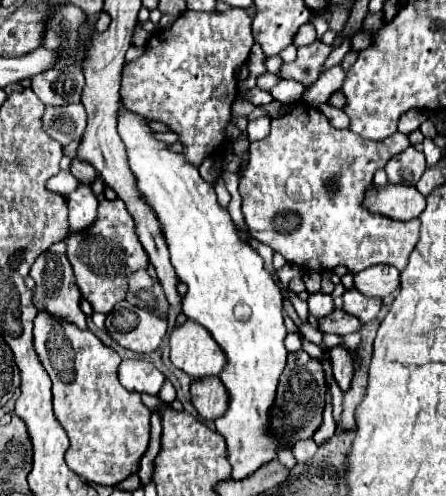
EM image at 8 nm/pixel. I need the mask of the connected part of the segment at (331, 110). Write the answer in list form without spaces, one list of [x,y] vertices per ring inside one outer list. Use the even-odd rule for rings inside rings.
[[[326,102],[326,104],[320,104],[320,106],[318,106],[318,110],[320,110],[322,114],[326,114],[326,118],[330,120],[330,124],[332,124],[334,128],[346,128],[346,126],[350,124],[348,116],[346,116],[340,108],[330,106],[328,102]]]

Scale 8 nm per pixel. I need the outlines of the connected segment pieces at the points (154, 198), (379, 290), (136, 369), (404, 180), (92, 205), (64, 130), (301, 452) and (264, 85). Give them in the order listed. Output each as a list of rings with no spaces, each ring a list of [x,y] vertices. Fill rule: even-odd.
[[[120,100],[120,112],[118,112],[118,134],[126,146],[128,154],[128,164],[130,170],[136,176],[136,188],[146,200],[146,204],[152,208],[156,214],[164,240],[170,250],[172,266],[176,268],[176,274],[180,282],[188,286],[188,292],[182,298],[182,312],[202,324],[212,338],[220,344],[220,348],[226,352],[226,368],[220,374],[222,384],[226,386],[230,394],[230,406],[228,412],[218,418],[216,432],[226,438],[228,444],[228,460],[232,464],[232,478],[242,480],[254,470],[258,470],[262,464],[270,462],[276,454],[276,440],[268,434],[268,412],[274,402],[278,378],[286,366],[286,356],[288,350],[284,346],[286,338],[286,328],[284,328],[284,314],[282,314],[282,294],[280,288],[276,286],[270,270],[264,266],[262,256],[240,238],[230,214],[226,208],[222,208],[216,200],[214,184],[206,182],[196,164],[190,164],[184,154],[172,152],[166,142],[158,140],[154,136],[154,130],[150,128],[150,120],[144,116],[138,116],[136,112],[130,112],[122,100]]]
[[[386,264],[370,266],[358,274],[354,274],[354,288],[358,288],[364,296],[376,296],[376,298],[386,298],[392,294],[400,280],[400,272],[396,268],[390,268]]]
[[[122,360],[118,368],[120,384],[132,392],[148,392],[156,396],[164,382],[164,374],[148,360]]]
[[[412,146],[406,148],[402,154],[394,156],[388,164],[386,164],[386,174],[388,180],[392,184],[406,184],[406,186],[416,186],[416,182],[420,180],[422,172],[426,170],[426,162],[424,162],[424,154],[414,150]]]
[[[80,184],[68,196],[70,210],[70,232],[84,232],[98,218],[98,198],[94,196],[90,184]]]
[[[82,104],[60,106],[60,108],[46,108],[44,112],[44,130],[50,138],[58,140],[62,146],[73,140],[82,139],[86,130],[86,112]]]
[[[311,438],[310,440],[299,440],[296,442],[292,452],[297,463],[305,463],[313,458],[317,450],[318,446]]]
[[[265,72],[263,75],[258,78],[258,88],[260,90],[266,90],[266,92],[270,92],[276,84],[280,82],[280,78],[277,75],[272,74],[270,72]]]

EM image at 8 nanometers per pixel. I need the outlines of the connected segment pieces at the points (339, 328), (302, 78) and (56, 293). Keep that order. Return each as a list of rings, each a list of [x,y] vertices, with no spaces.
[[[334,310],[330,316],[320,320],[322,332],[332,332],[332,334],[340,334],[340,336],[360,332],[360,328],[362,328],[362,322],[356,316],[352,318],[348,312],[342,312],[342,310]]]
[[[316,40],[308,46],[300,46],[296,62],[284,64],[282,70],[280,70],[280,78],[298,80],[304,86],[314,84],[318,80],[322,64],[324,64],[324,60],[328,58],[330,52],[332,52],[332,48],[324,42],[320,42],[320,40]]]
[[[56,242],[46,252],[42,252],[36,258],[36,262],[32,264],[30,276],[36,280],[34,304],[38,308],[48,308],[54,316],[64,318],[68,322],[74,322],[78,328],[86,328],[86,314],[80,310],[82,294],[78,292],[78,284],[74,280],[74,274],[72,274],[68,256],[66,256],[66,242]]]

